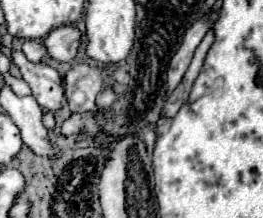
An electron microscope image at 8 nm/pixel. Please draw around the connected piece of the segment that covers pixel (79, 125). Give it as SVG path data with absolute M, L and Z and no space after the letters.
M72 114L62 126L60 126L60 134L70 136L70 134L78 134L84 126L90 124L90 116L88 114Z

